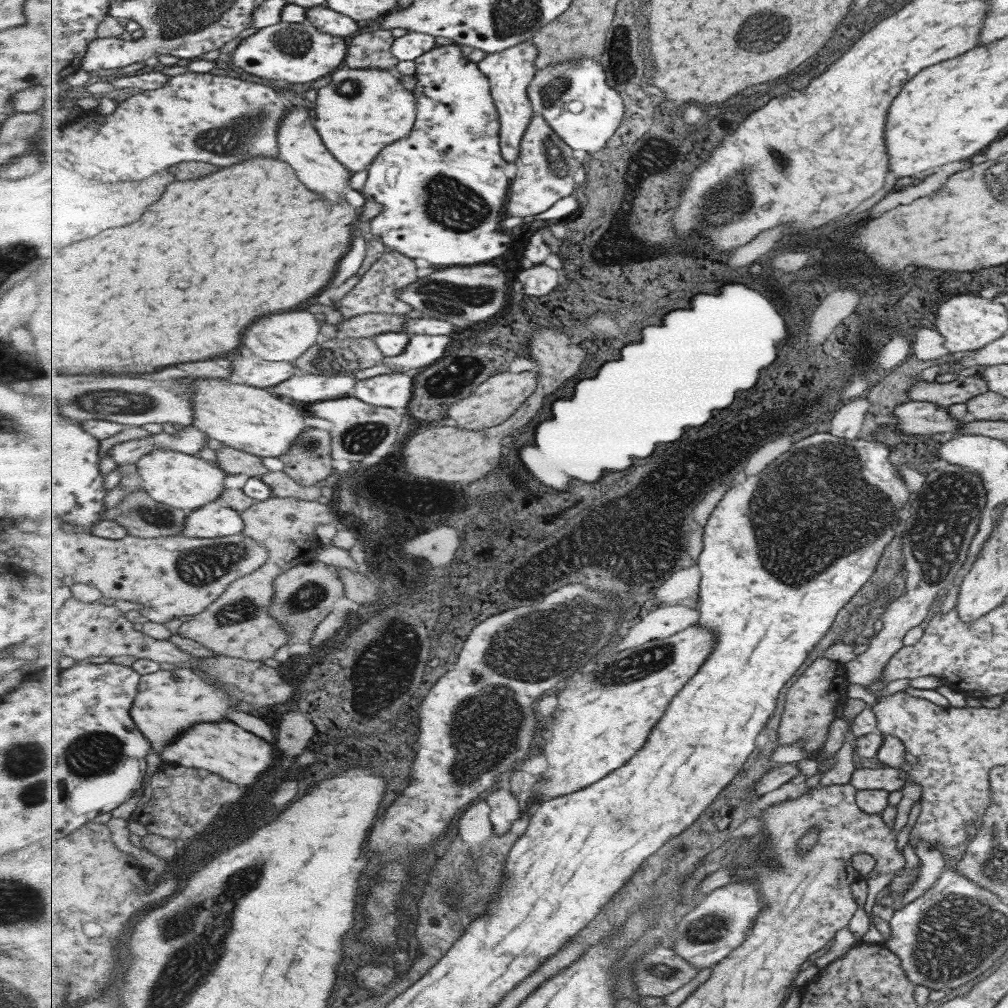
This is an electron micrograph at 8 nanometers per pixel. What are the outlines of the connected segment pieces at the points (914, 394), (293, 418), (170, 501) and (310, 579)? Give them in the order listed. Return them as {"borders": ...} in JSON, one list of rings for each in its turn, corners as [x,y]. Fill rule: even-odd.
{"borders":[[[[978,375],[957,376],[947,383],[937,383],[935,381],[917,381],[909,388],[906,388],[909,401],[931,402],[942,407],[951,404],[961,404],[983,394],[986,390],[986,382]]],[[[196,378],[193,395],[193,426],[201,428],[211,439],[218,440],[249,454],[281,458],[290,453],[289,449],[307,432],[305,414],[291,403],[281,402],[279,396],[271,395],[267,390],[249,386],[235,379]]],[[[155,449],[136,462],[137,474],[141,477],[143,488],[159,502],[180,508],[188,514],[209,503],[219,500],[227,489],[229,474],[217,462],[181,452],[180,450]]],[[[311,561],[294,566],[274,580],[274,599],[271,613],[285,624],[289,631],[289,644],[309,643],[317,626],[337,609],[337,600],[346,596],[344,579],[335,566]]]]}

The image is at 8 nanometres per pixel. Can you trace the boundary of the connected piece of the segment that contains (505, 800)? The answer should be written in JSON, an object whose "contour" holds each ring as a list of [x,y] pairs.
{"contour":[[[505,788],[489,794],[487,802],[489,802],[489,806],[492,808],[490,817],[494,824],[494,830],[500,835],[511,830],[513,822],[523,816],[523,814],[521,815],[519,800],[517,800],[517,797],[512,791],[509,792]]]}

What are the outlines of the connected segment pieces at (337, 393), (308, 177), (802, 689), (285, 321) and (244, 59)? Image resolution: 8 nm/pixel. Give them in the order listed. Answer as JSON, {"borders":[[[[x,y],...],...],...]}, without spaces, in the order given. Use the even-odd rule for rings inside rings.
{"borders":[[[[309,373],[297,374],[277,385],[276,391],[283,397],[290,397],[299,402],[316,403],[349,397],[357,381],[353,374],[329,377]]],[[[293,106],[291,113],[284,116],[280,124],[280,154],[285,162],[289,162],[299,178],[315,192],[323,194],[325,198],[333,202],[345,201],[347,188],[352,187],[353,173],[339,162],[328,148],[325,148],[324,140],[319,136],[320,132],[315,130],[315,120],[303,106]]],[[[815,658],[809,667],[801,674],[798,680],[788,689],[786,700],[786,712],[783,716],[783,725],[780,728],[779,744],[797,744],[801,742],[804,750],[810,754],[808,758],[815,756],[819,748],[823,746],[823,740],[827,738],[829,724],[833,722],[833,708],[837,706],[839,700],[847,698],[843,696],[846,693],[846,687],[849,684],[845,680],[844,667],[839,666],[827,658]]],[[[300,311],[285,312],[285,314],[271,314],[269,318],[261,318],[261,322],[255,322],[253,324],[253,330],[249,330],[249,334],[245,334],[243,346],[247,346],[249,350],[253,350],[255,355],[271,362],[294,362],[312,346],[315,346],[315,343],[322,340],[319,332],[321,332],[321,326],[319,326],[319,322],[315,321],[315,314],[311,314],[311,312]]],[[[309,20],[302,23],[281,21],[259,29],[243,39],[232,52],[232,64],[240,72],[259,78],[284,80],[292,84],[307,84],[332,74],[348,58],[345,38],[321,32]]]]}

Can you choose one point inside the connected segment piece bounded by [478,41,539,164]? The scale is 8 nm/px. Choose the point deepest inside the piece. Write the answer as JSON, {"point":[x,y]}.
{"point":[511,72]}

